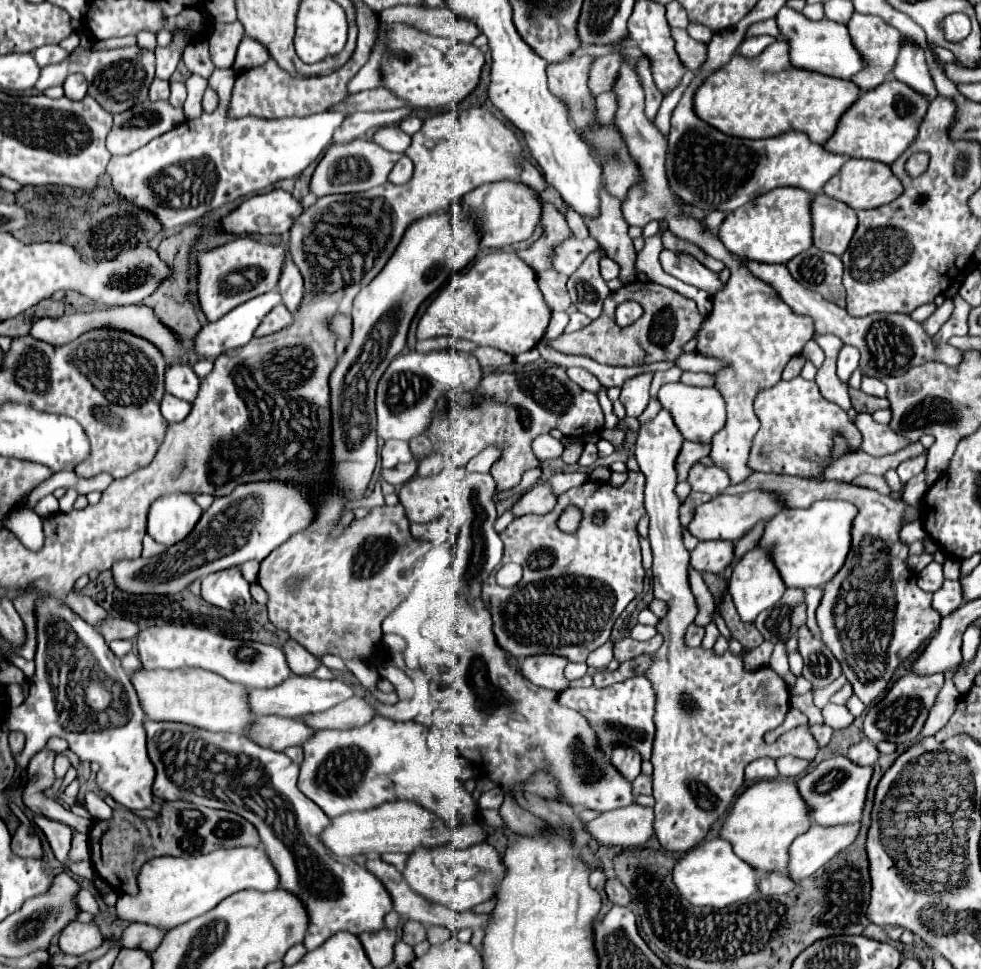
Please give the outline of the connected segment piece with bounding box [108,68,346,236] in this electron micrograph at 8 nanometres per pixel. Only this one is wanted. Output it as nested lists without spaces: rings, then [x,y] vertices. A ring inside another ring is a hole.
[[[216,68],[208,80],[219,98],[218,108],[214,112],[202,112],[202,116],[182,122],[180,126],[154,138],[152,142],[128,156],[112,156],[108,164],[108,174],[112,176],[114,190],[132,204],[150,210],[162,222],[162,230],[166,231],[168,236],[177,234],[182,229],[181,226],[189,225],[222,204],[234,202],[236,198],[252,194],[256,190],[264,190],[278,180],[298,176],[306,166],[310,166],[328,150],[336,128],[340,128],[346,120],[344,112],[320,112],[306,118],[280,120],[230,120],[226,118],[226,108],[232,95],[234,80],[236,72],[233,68]],[[190,158],[210,158],[210,162],[214,162],[214,168],[218,170],[218,190],[214,190],[212,202],[178,209],[163,205],[160,197],[150,187],[150,181],[163,175],[166,166],[190,162]]]

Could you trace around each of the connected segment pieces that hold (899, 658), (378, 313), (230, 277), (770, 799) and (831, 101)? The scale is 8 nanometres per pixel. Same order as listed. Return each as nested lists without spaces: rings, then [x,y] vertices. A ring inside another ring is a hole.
[[[752,472],[750,478],[746,478],[746,482],[740,482],[740,486],[730,484],[722,494],[742,494],[756,488],[778,490],[784,496],[788,508],[808,508],[816,500],[848,500],[858,508],[858,516],[854,518],[852,526],[854,532],[852,532],[850,554],[846,558],[844,568],[824,586],[824,598],[816,610],[816,620],[822,630],[822,642],[838,658],[842,672],[846,674],[848,682],[854,688],[854,694],[866,706],[872,706],[880,698],[880,694],[888,688],[896,668],[900,668],[904,660],[908,660],[924,642],[928,642],[930,636],[938,632],[938,622],[942,622],[942,616],[930,606],[932,594],[918,588],[916,574],[908,570],[904,562],[908,556],[908,546],[900,542],[898,532],[902,528],[902,516],[906,504],[902,500],[892,500],[890,496],[882,496],[876,490],[866,490],[846,482],[832,482],[832,480],[820,482],[798,476],[776,476],[764,472]]]
[[[460,204],[460,212],[444,210],[412,222],[396,252],[378,274],[354,300],[352,340],[338,360],[330,376],[330,404],[332,404],[332,442],[334,468],[332,482],[348,494],[348,498],[362,498],[376,466],[376,414],[374,392],[380,376],[390,360],[406,346],[406,334],[418,306],[442,288],[452,270],[464,270],[480,252],[480,230],[470,218],[470,210]]]
[[[238,236],[224,246],[204,252],[198,258],[198,300],[208,322],[222,318],[226,312],[250,298],[274,290],[278,286],[278,278],[286,262],[286,252],[288,248],[280,244],[262,244],[252,236]]]
[[[784,778],[760,780],[738,796],[720,830],[720,838],[728,840],[734,846],[736,856],[754,866],[758,872],[784,872],[790,860],[790,844],[794,838],[810,830],[810,826],[810,810],[806,810],[806,802],[802,802],[802,796],[796,790],[796,782]]]
[[[776,40],[770,44],[760,56],[756,58],[742,58],[734,56],[724,68],[710,74],[704,84],[698,88],[698,94],[694,96],[694,108],[702,120],[706,120],[710,126],[726,132],[728,136],[738,138],[772,138],[774,134],[782,134],[786,130],[800,130],[810,136],[812,142],[824,144],[832,138],[836,132],[836,124],[842,118],[842,114],[856,102],[856,98],[862,92],[854,82],[830,78],[818,72],[810,70],[798,70],[790,64],[790,44],[786,40]]]

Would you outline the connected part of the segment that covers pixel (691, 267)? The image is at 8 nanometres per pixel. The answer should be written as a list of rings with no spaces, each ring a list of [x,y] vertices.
[[[662,250],[660,264],[662,264],[662,268],[664,268],[666,274],[672,274],[678,280],[682,280],[686,284],[692,284],[696,288],[702,288],[710,296],[716,294],[720,288],[724,288],[724,284],[720,282],[720,276],[716,272],[712,272],[712,270],[706,270],[706,266],[702,266],[690,254]]]

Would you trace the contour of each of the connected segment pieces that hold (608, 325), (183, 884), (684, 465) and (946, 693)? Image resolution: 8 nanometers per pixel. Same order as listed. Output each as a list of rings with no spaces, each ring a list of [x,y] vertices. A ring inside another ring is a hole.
[[[630,282],[622,286],[618,292],[612,292],[604,300],[604,312],[598,320],[588,324],[586,328],[562,334],[554,340],[542,340],[542,344],[562,352],[562,354],[574,354],[574,356],[588,356],[600,364],[608,366],[644,366],[654,362],[668,362],[682,354],[682,346],[696,334],[696,330],[702,324],[702,316],[696,308],[696,302],[678,294],[676,290],[670,290],[666,286],[654,284],[654,282]],[[624,300],[636,300],[642,304],[644,314],[634,324],[620,328],[614,322],[614,310]]]
[[[240,846],[240,848],[220,848],[210,854],[190,856],[190,858],[152,858],[142,866],[138,874],[140,892],[138,896],[120,896],[116,910],[122,920],[144,922],[160,928],[180,926],[220,904],[224,898],[240,890],[260,890],[270,892],[278,888],[280,876],[272,866],[264,846]]]
[[[684,440],[682,450],[676,458],[676,470],[678,470],[678,482],[684,482],[688,476],[688,470],[692,464],[702,460],[704,456],[710,454],[710,444],[696,444],[690,440]]]
[[[958,666],[954,670],[946,672],[946,682],[936,698],[936,704],[930,710],[930,716],[928,716],[920,736],[934,736],[938,730],[942,730],[942,726],[946,726],[948,718],[954,714],[954,706],[958,704],[958,698],[960,698],[960,692],[956,690],[956,686],[952,682],[956,672],[958,672]]]

